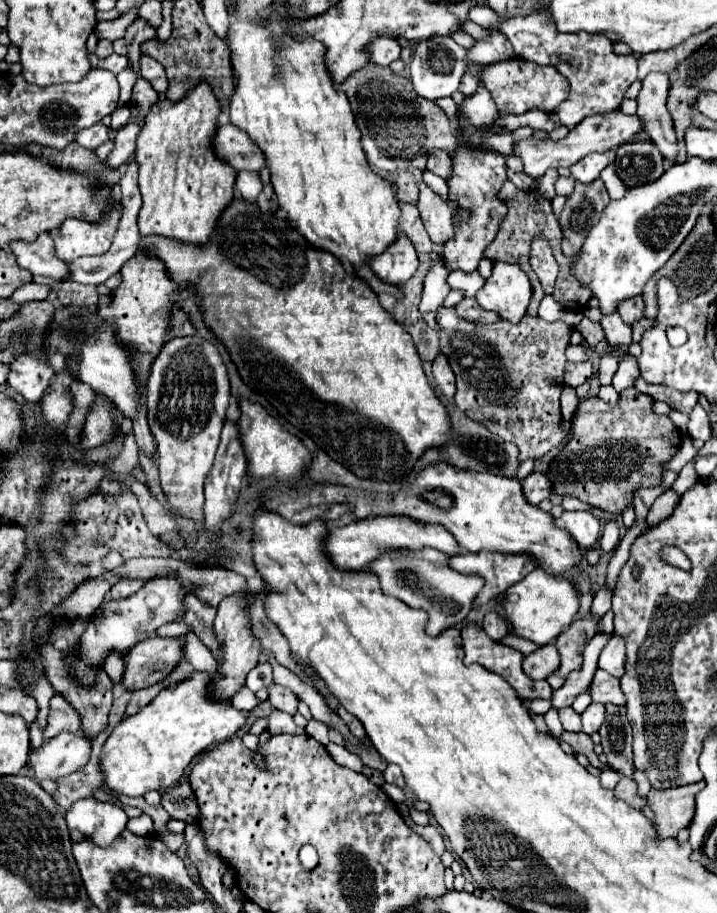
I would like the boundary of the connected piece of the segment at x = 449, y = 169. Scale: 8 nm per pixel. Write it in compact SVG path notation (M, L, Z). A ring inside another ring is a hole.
M437 149L437 151L433 151L433 153L429 155L429 159L427 159L427 169L429 169L431 173L447 179L447 177L453 173L453 159L451 159L449 153Z

